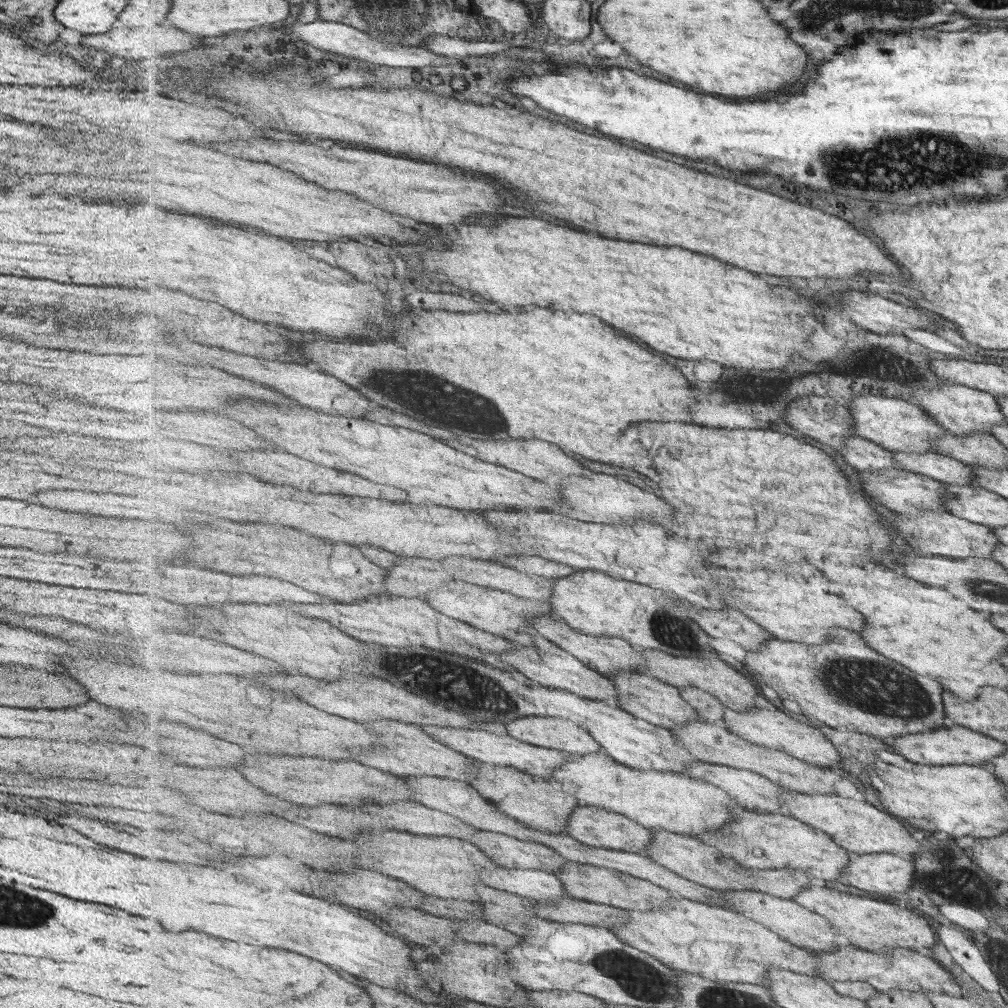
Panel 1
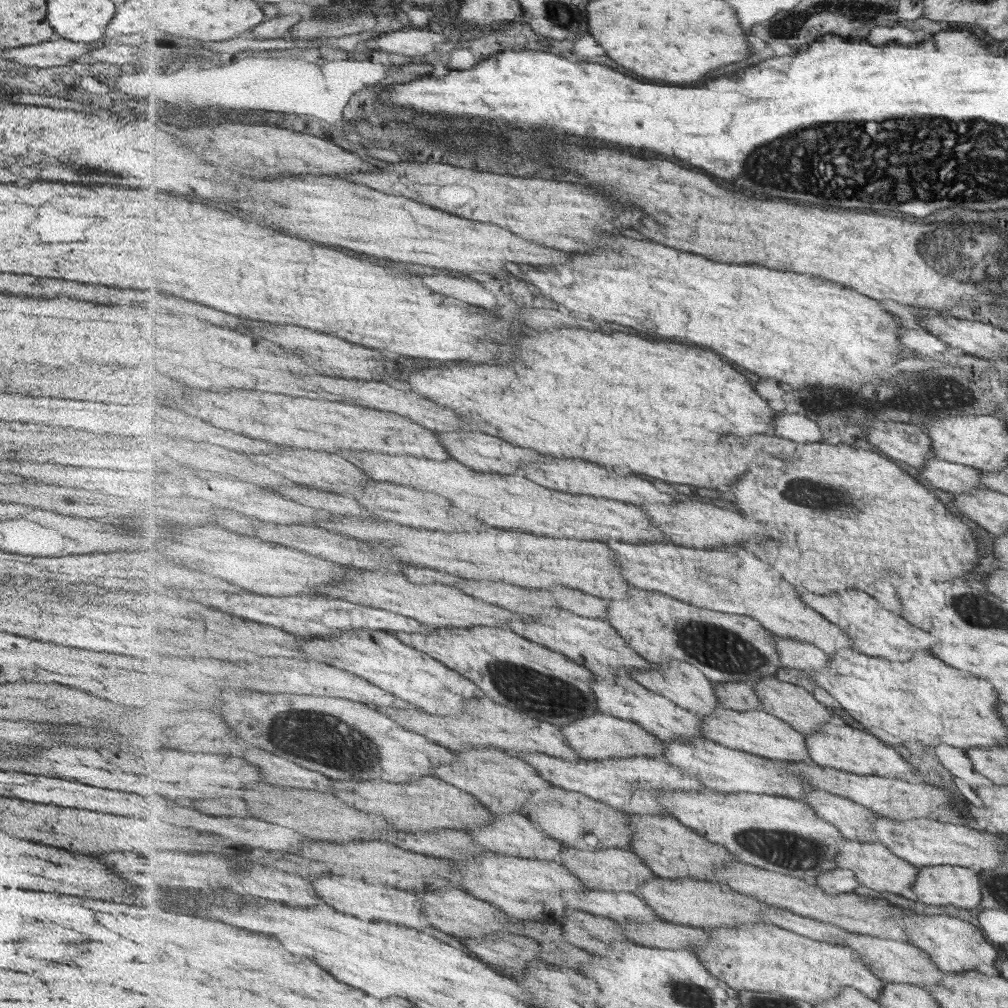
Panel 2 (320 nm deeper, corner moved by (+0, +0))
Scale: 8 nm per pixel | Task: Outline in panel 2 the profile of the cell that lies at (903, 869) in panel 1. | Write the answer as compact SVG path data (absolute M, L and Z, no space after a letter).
M955 865L923 866L912 892L927 905L977 908L983 902L980 870Z

